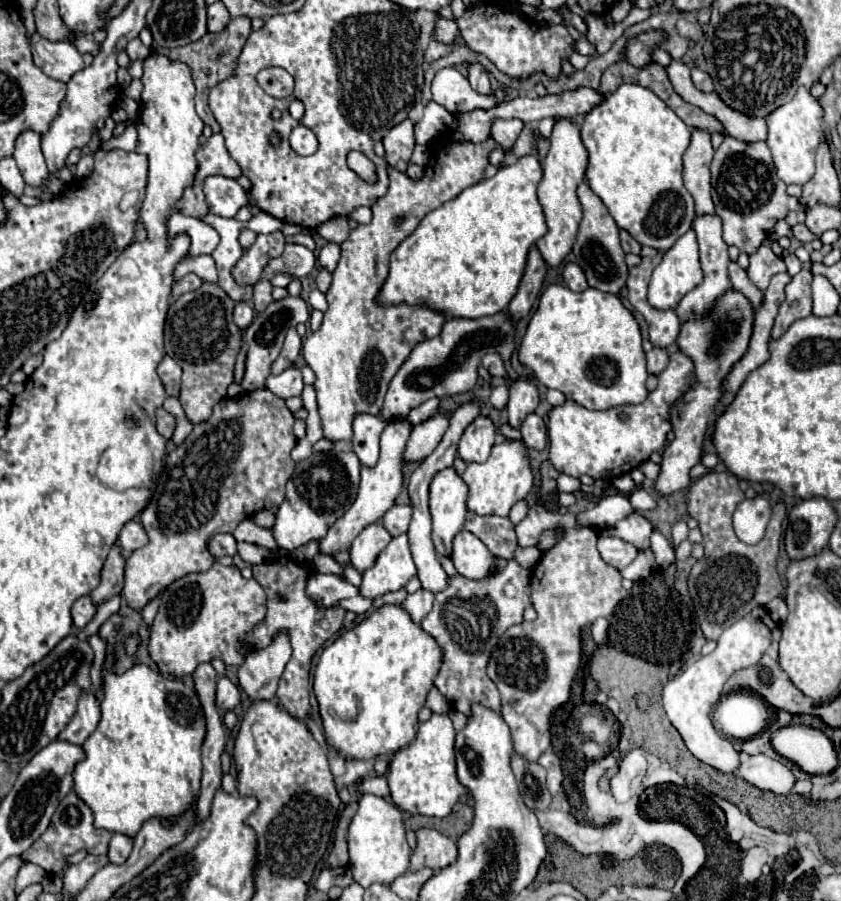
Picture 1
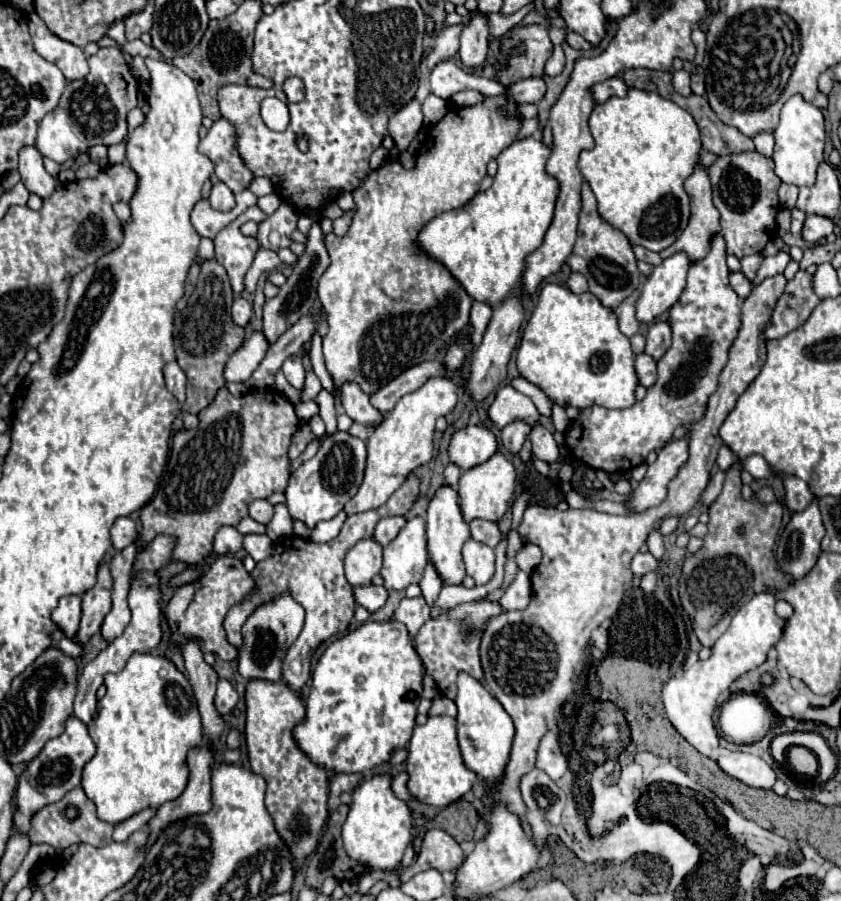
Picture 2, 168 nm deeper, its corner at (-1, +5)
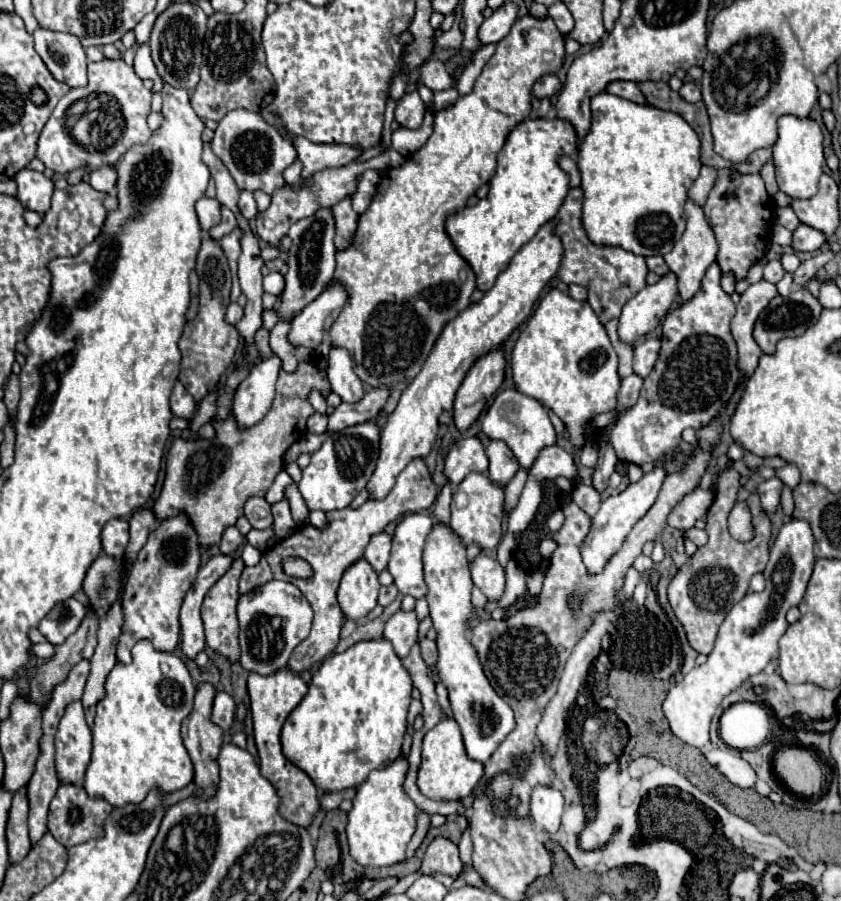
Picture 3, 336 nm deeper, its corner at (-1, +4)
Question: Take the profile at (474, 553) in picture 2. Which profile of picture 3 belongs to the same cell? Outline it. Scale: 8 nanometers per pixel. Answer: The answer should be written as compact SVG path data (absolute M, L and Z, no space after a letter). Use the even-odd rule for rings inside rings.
M480 553L472 567L472 581L474 585L490 599L490 601L498 601L504 595L504 587L506 587L506 579L504 579L504 569L496 559L490 559L488 555Z

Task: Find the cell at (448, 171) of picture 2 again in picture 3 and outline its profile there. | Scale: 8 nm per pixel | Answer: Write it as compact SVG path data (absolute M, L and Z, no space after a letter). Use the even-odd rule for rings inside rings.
M544 17L544 19L516 19L516 23L512 25L510 33L496 45L496 53L490 57L490 61L484 65L480 77L476 79L474 83L474 89L472 93L468 95L462 95L454 105L438 111L434 115L434 133L430 135L430 139L424 143L422 149L418 149L414 155L410 155L406 159L406 163L402 163L400 167L396 169L390 169L386 171L386 175L382 177L382 181L378 183L378 189L376 189L376 195L370 203L370 207L360 215L360 221L358 221L358 229L356 229L356 235L350 243L350 247L346 247L344 251L338 251L336 253L336 277L338 281L344 281L346 287L348 287L348 305L342 309L342 313L338 315L338 319L334 321L332 329L330 329L330 337L332 337L332 345L334 347L344 347L350 351L352 355L352 361L354 361L354 371L356 375L362 379L362 383L366 387L392 387L400 381L412 381L420 367L424 365L428 353L432 351L442 327L454 319L460 311L464 311L468 305L470 305L470 295L472 291L476 289L476 275L472 271L472 267L460 257L460 253L456 251L452 239L448 237L446 233L446 219L458 211L462 211L466 207L466 201L472 193L478 191L478 187L482 187L484 183L488 183L492 179L492 175L496 173L496 155L498 151L502 149L504 141L506 141L506 135L508 131L518 125L520 121L528 119L530 117L530 101L532 101L532 85L536 83L536 79L540 79L542 75L548 75L548 73L558 73L558 69L562 67L562 61L564 61L564 39L562 39L562 33L556 29L554 21L550 17Z

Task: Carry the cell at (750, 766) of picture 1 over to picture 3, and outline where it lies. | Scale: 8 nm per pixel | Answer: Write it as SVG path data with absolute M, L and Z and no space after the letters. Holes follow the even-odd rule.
M712 747L704 757L736 787L754 787L756 771L740 757L740 751L730 747Z

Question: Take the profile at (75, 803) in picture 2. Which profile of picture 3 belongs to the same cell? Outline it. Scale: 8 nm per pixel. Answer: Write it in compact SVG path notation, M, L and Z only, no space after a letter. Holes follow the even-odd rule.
M60 783L52 803L50 803L50 813L48 813L48 831L54 835L58 843L62 843L66 849L90 839L96 839L102 835L102 823L112 811L112 805L106 799L100 797L88 797L82 785L70 785L70 783Z

